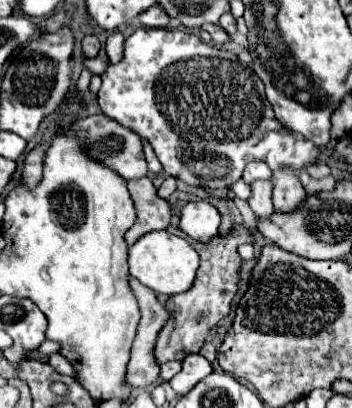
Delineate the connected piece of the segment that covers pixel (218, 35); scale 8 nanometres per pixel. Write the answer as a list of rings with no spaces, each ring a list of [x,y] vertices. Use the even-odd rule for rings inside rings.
[[[205,24],[205,26],[203,26],[203,30],[209,32],[209,34],[211,34],[211,38],[213,38],[213,42],[215,42],[215,44],[219,44],[219,46],[221,46],[221,44],[225,44],[225,42],[229,40],[229,36],[225,34],[225,30],[223,30],[221,26]]]

